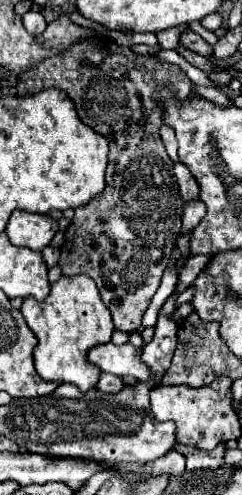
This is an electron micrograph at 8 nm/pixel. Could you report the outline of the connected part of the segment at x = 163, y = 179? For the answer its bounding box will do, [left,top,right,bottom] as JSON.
[17,37,193,333]

